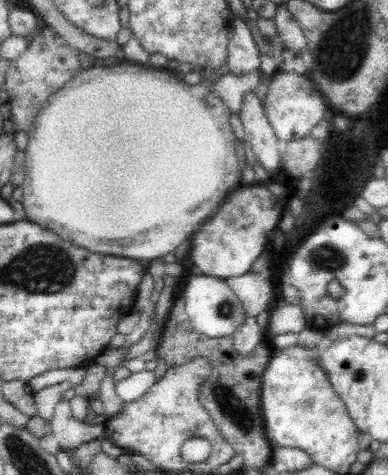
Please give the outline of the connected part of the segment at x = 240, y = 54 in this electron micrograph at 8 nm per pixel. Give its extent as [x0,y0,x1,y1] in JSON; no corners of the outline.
[227,18,260,76]

